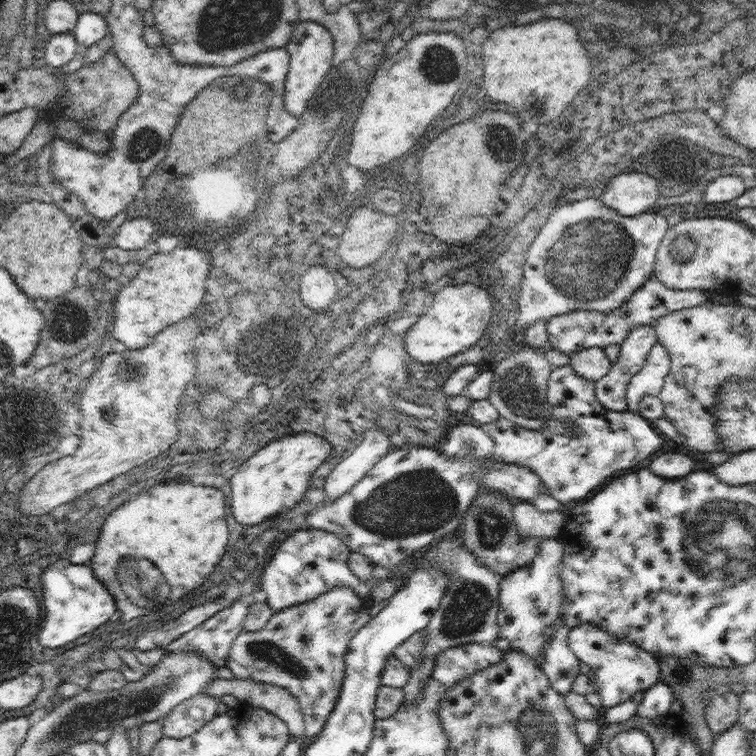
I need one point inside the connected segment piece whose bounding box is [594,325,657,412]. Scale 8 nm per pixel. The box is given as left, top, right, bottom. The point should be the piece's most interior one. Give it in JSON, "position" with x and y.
{"position":[610,390]}

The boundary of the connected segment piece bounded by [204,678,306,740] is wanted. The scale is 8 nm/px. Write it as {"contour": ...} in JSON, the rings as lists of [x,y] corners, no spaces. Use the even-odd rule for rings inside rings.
{"contour":[[[216,678],[206,687],[204,694],[218,698],[231,694],[238,703],[243,702],[246,706],[266,709],[278,716],[282,722],[286,722],[293,739],[301,740],[304,737],[304,714],[296,697],[286,688],[249,679],[234,678],[230,681]]]}

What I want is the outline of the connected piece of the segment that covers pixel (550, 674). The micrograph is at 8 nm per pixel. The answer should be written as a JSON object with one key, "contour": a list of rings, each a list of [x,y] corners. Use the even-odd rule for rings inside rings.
{"contour":[[[544,538],[531,563],[514,569],[499,582],[497,623],[499,638],[506,638],[511,648],[536,661],[554,690],[565,696],[572,691],[572,683],[580,675],[581,661],[569,647],[570,628],[561,617],[562,601],[565,601],[560,578],[563,548],[562,539]],[[548,626],[556,627],[556,633],[550,637],[542,633]]]}

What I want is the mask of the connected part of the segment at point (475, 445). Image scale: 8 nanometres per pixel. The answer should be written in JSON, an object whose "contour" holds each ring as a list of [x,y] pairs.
{"contour":[[[459,423],[448,433],[441,450],[448,458],[484,458],[494,450],[494,439],[490,438],[479,426]]]}

